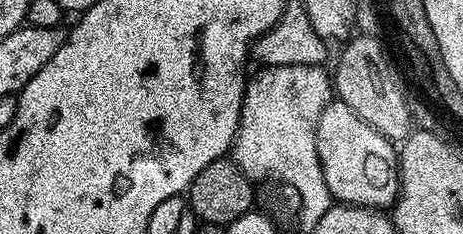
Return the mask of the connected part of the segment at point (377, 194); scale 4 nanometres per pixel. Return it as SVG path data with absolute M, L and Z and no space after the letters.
M332 101L320 113L320 125L316 129L316 149L318 160L324 169L324 181L328 181L331 196L337 202L351 203L354 207L373 207L375 209L393 208L400 190L400 155L395 144L386 139L372 125L368 125L348 105Z

